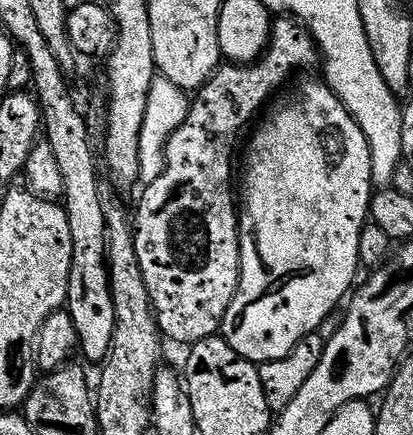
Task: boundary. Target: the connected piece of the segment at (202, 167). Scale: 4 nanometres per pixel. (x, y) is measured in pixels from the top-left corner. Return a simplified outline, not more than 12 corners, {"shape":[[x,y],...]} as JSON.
{"shape":[[299,19],[195,88],[130,219],[165,340],[219,332],[240,276],[232,146],[288,75]]}

